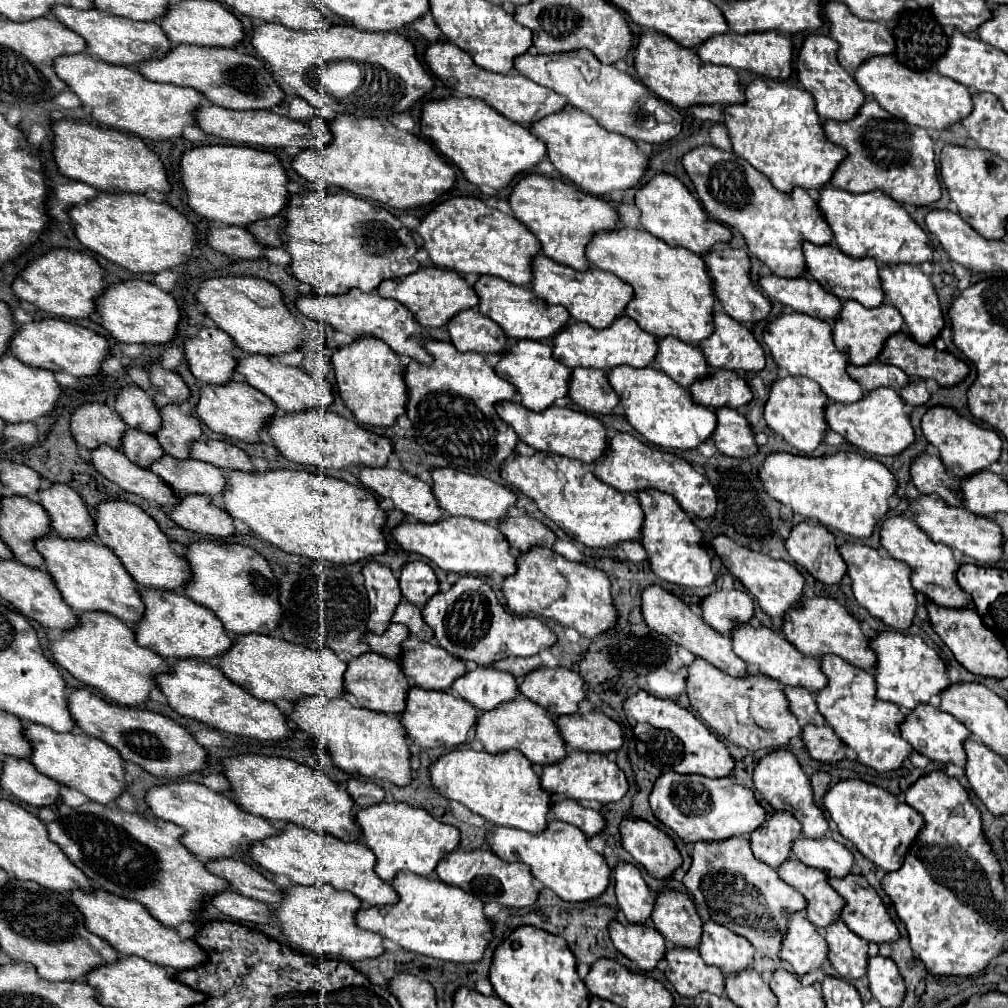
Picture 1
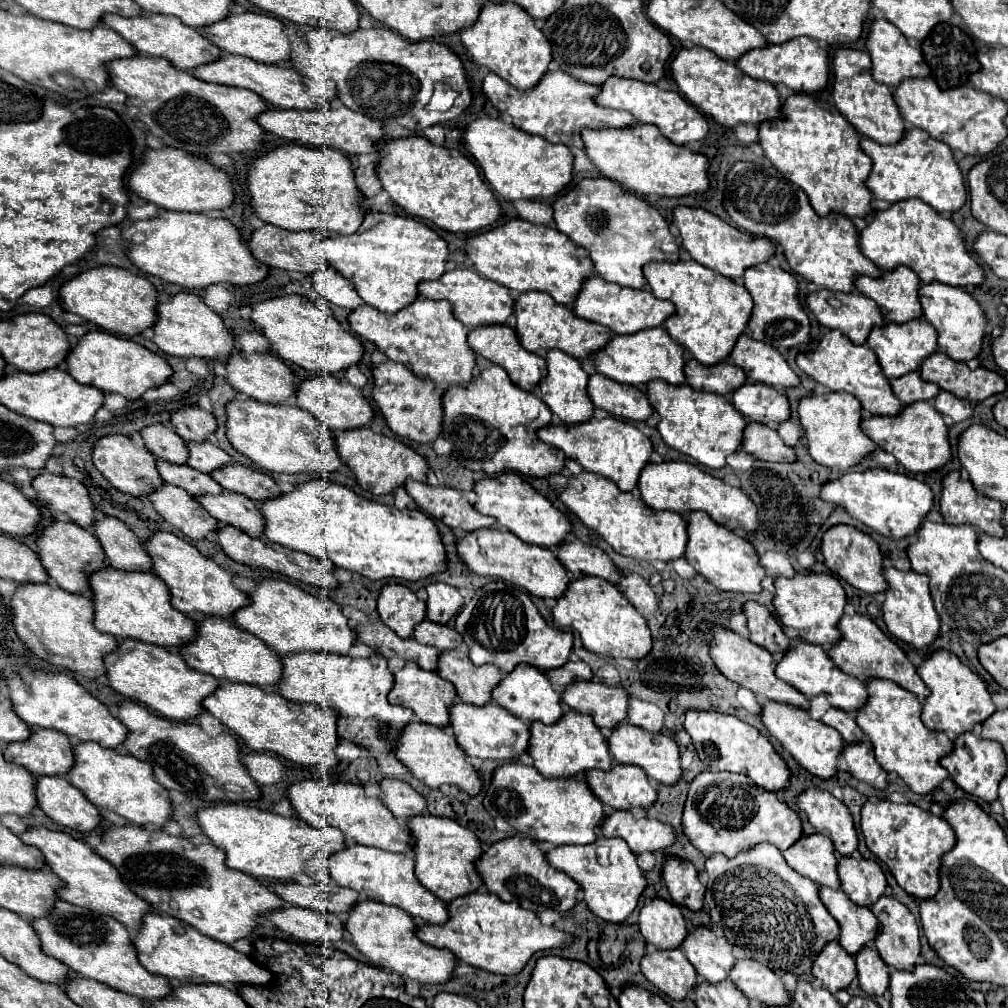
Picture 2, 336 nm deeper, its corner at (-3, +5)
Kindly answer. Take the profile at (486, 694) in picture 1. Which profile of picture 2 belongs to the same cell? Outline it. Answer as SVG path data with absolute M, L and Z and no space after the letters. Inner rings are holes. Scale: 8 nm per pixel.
M520 663L516 671L510 671L504 675L502 683L496 685L492 693L492 701L496 701L500 707L506 707L512 715L516 715L522 721L542 721L542 723L556 723L562 717L562 707L560 707L560 695L552 689L550 681L544 677L544 673L536 667L528 667Z

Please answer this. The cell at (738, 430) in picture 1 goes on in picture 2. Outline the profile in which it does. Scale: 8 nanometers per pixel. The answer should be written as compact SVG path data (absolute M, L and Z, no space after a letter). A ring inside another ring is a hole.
M748 423L744 429L744 439L742 439L742 451L754 455L756 459L762 461L776 461L776 463L788 463L794 461L794 449L788 447L776 429L760 423Z

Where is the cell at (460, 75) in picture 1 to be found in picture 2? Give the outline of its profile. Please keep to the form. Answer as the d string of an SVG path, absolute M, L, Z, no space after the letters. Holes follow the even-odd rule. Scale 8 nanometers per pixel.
M564 71L544 73L544 77L536 83L536 87L528 91L520 91L510 83L504 83L504 79L496 77L494 73L488 73L482 81L482 89L488 101L500 113L508 113L512 117L512 123L516 127L532 135L540 135L550 143L564 143L568 147L582 149L582 139L580 139L582 127L606 129L606 127L628 127L636 123L636 119L626 111L616 111L616 109L606 109L596 105L592 97L596 95L598 87L590 83L580 83Z

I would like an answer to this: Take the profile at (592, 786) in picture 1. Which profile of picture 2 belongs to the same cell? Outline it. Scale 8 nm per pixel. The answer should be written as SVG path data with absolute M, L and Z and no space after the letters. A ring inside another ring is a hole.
M616 763L612 771L586 771L586 783L592 793L612 809L650 807L656 801L656 789L636 765Z

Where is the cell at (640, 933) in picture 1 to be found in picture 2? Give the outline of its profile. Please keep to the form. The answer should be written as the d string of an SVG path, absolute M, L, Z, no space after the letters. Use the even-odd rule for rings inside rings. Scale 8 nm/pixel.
M680 949L654 951L640 961L644 977L672 999L684 999L686 993L698 983L696 969L688 963Z

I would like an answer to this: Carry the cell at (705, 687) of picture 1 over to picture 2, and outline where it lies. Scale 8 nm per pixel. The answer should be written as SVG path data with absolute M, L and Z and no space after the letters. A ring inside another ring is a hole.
M764 701L760 711L760 721L766 727L766 731L780 741L780 745L812 775L830 779L836 775L836 759L842 753L842 737L834 727L824 725L822 721L814 721L806 709L794 707L788 703L776 703L776 701Z

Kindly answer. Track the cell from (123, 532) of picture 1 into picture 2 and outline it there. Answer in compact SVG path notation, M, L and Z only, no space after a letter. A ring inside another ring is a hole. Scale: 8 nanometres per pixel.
M160 531L156 535L150 535L148 541L144 541L144 547L152 559L152 571L158 575L170 589L170 603L178 611L186 615L226 615L232 617L232 613L244 605L248 605L248 595L236 589L232 583L232 575L224 571L214 561L206 559L194 545L188 541L176 537L174 533Z

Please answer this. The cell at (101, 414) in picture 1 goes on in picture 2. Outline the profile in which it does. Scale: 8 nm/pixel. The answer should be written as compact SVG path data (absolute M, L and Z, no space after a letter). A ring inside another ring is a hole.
M106 435L100 437L94 443L92 449L92 461L94 467L122 493L130 493L130 495L146 495L150 491L154 491L156 487L160 487L164 481L160 479L158 471L156 471L156 457L144 449L144 447L136 447L132 443L130 437L126 435Z

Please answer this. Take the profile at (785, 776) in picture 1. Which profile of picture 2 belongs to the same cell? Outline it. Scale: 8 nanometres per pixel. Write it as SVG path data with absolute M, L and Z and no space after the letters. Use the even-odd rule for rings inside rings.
M810 787L796 797L796 807L806 813L812 827L826 833L840 855L852 855L858 847L856 829L846 805L830 791Z

